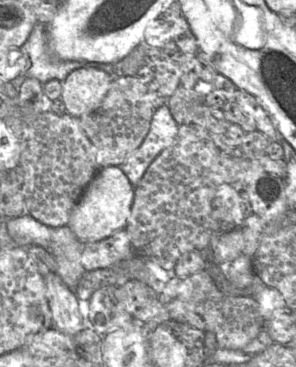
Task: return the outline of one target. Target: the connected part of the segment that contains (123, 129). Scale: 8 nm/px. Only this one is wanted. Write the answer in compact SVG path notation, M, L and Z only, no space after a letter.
M136 76L114 77L99 106L79 118L80 125L96 150L100 168L120 165L137 148L150 128L154 107L149 101L147 85Z

